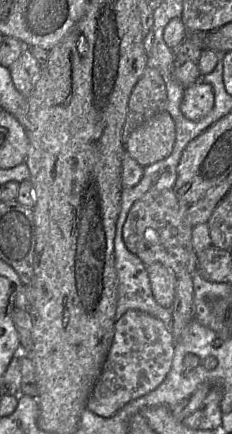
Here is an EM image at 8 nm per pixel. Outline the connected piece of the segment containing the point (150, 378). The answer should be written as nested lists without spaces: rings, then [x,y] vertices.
[[[127,310],[115,321],[113,341],[86,408],[108,418],[129,402],[154,391],[167,376],[174,352],[175,342],[165,323],[145,312]]]

